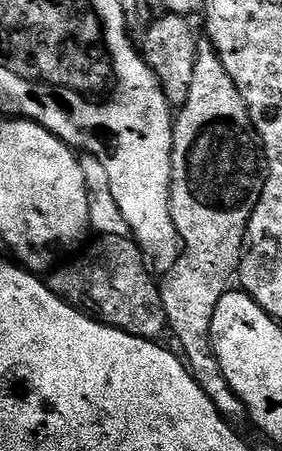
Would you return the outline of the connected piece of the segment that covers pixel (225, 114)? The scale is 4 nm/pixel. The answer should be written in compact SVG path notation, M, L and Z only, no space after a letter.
M211 41L199 42L194 63L194 83L190 83L190 95L184 106L175 114L172 127L172 218L176 232L182 242L178 256L172 262L167 273L159 282L162 295L162 307L166 307L166 319L170 333L176 336L180 344L179 352L192 372L192 378L206 391L206 399L229 423L245 420L246 410L238 395L226 383L218 355L214 355L212 346L212 324L218 299L229 292L231 283L240 267L240 252L244 246L244 237L252 223L252 212L264 194L266 162L262 152L260 136L248 114L244 100L240 98L234 79L226 71L222 59L216 54Z

